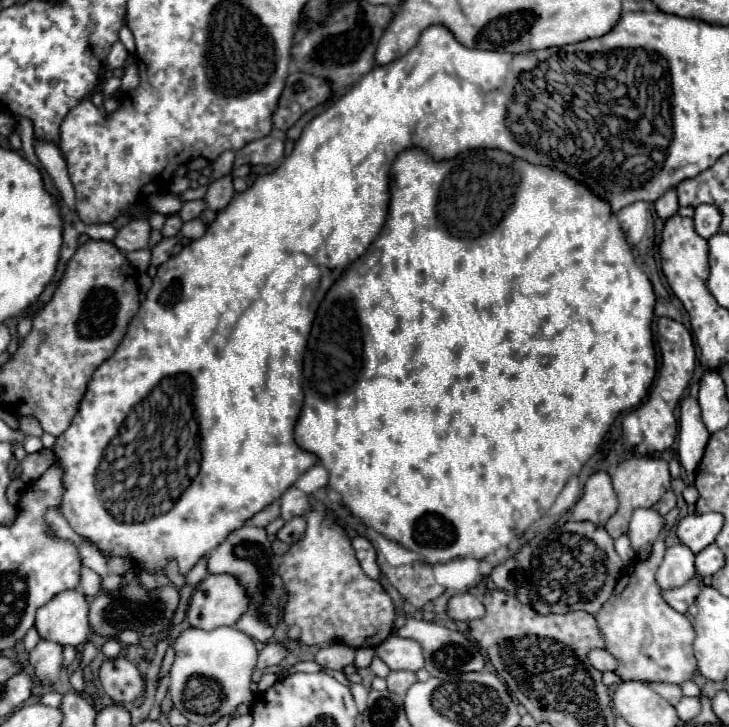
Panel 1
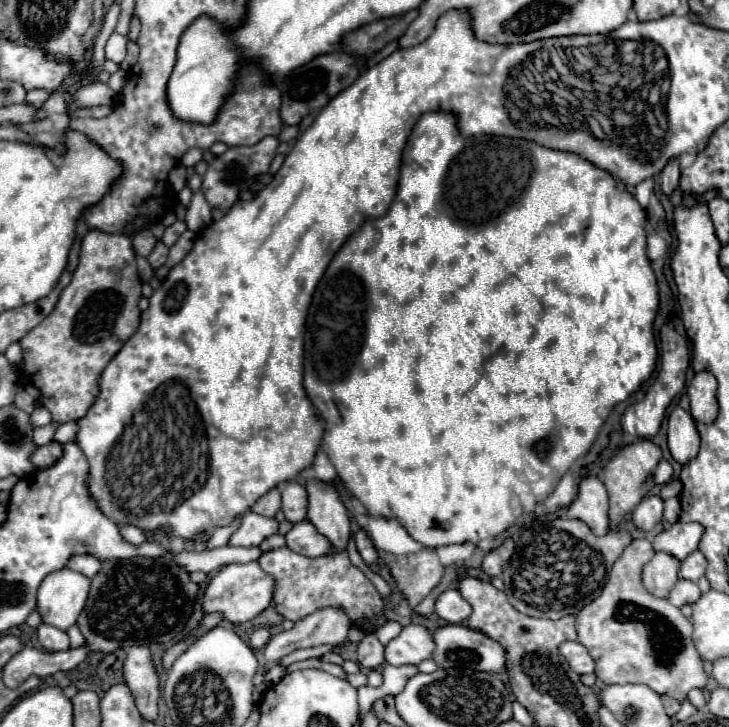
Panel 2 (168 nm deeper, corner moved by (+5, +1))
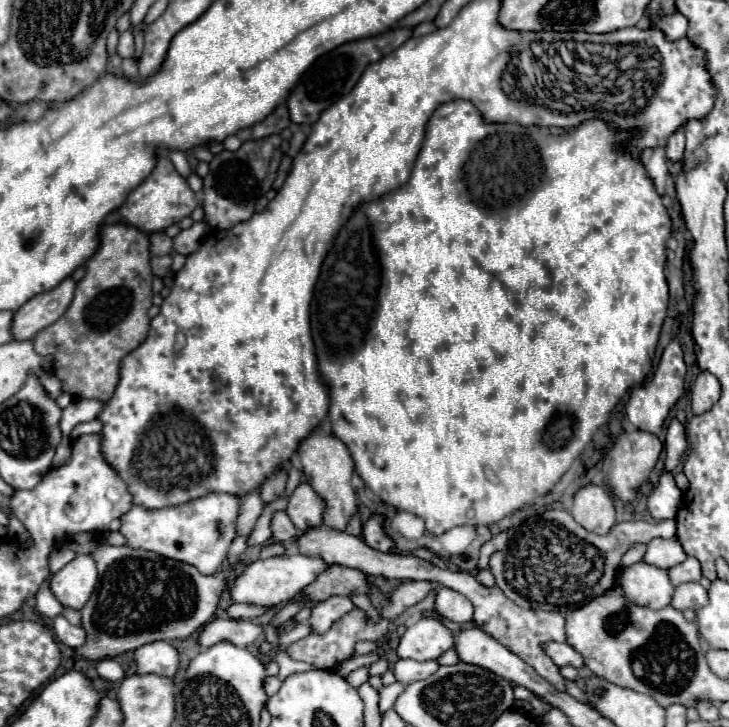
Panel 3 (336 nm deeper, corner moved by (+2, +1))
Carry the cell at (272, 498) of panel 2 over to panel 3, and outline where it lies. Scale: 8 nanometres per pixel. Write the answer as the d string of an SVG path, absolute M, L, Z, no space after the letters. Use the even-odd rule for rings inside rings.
M278 470L270 480L266 480L266 484L262 484L260 488L260 496L262 496L262 502L264 504L270 504L274 502L278 496L284 494L284 488L286 488L286 470Z

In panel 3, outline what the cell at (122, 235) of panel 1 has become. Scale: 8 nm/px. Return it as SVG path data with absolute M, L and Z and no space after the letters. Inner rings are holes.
M164 232L150 234L150 252L154 256L164 256L172 252L172 238L168 238Z

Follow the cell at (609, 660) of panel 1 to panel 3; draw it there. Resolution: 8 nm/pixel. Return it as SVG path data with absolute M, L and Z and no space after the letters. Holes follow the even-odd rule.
M548 642L546 644L546 654L554 660L556 666L574 666L574 668L582 668L584 666L584 658L580 652L576 652L568 642Z

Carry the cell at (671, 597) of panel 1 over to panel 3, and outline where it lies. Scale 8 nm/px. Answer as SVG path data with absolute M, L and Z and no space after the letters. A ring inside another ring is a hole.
M694 582L680 584L672 596L672 606L678 610L686 610L686 608L696 610L706 602L708 602L708 592L702 588L702 584L694 584Z

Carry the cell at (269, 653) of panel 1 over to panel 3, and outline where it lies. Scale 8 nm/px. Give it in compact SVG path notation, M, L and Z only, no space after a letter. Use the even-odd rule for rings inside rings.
M332 596L330 600L324 600L320 604L316 604L312 608L312 616L310 616L310 628L312 632L324 634L330 630L330 626L334 622L338 622L344 614L352 612L354 604L350 598L346 596Z

